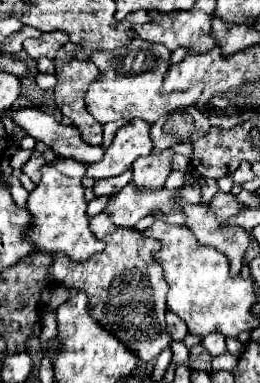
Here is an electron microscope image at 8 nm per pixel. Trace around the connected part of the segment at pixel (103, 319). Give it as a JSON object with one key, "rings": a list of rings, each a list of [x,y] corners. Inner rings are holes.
{"rings":[[[104,212],[90,220],[90,230],[98,240],[106,242],[104,252],[86,260],[86,264],[66,264],[66,260],[58,256],[50,266],[50,276],[70,290],[84,292],[88,296],[88,308],[100,310],[92,312],[94,320],[138,358],[150,356],[152,360],[162,348],[172,344],[164,322],[166,282],[162,280],[162,270],[154,262],[158,242],[142,240],[142,232],[134,232],[132,228],[114,228]],[[128,272],[134,272],[134,278],[124,278]]]}

